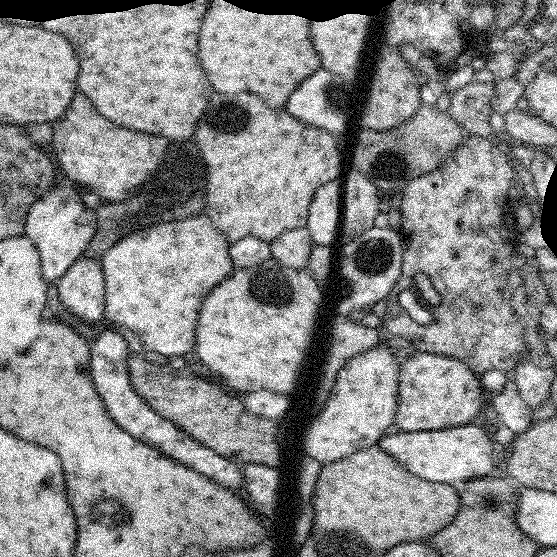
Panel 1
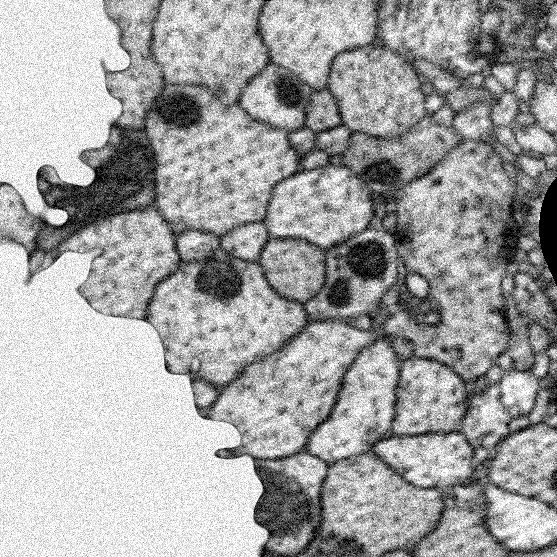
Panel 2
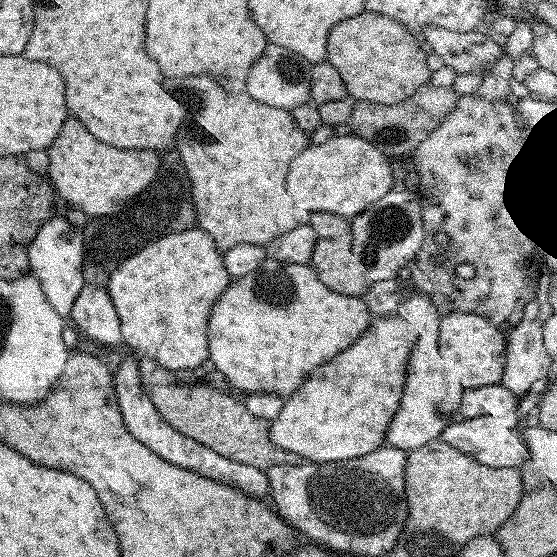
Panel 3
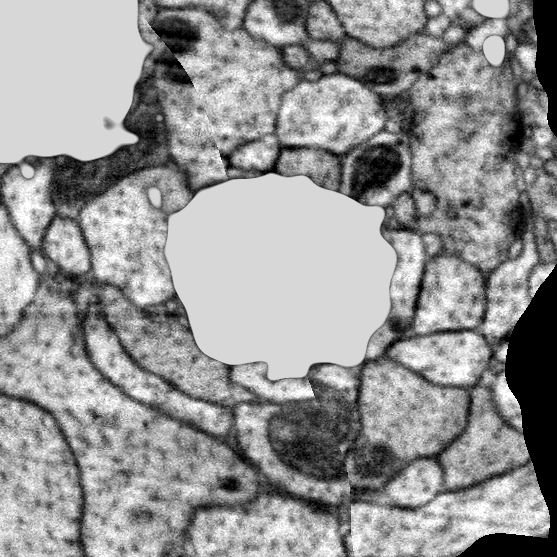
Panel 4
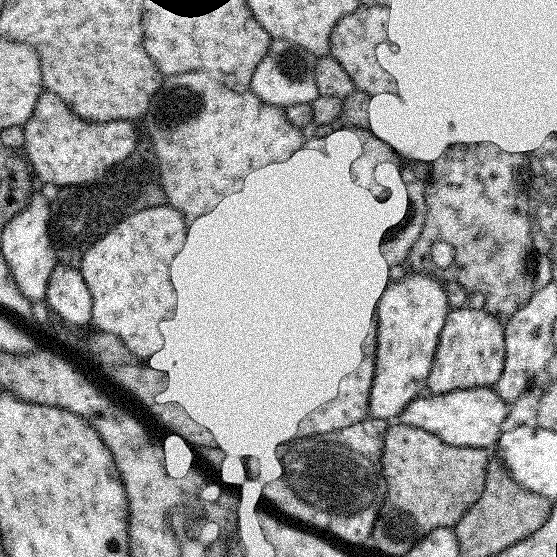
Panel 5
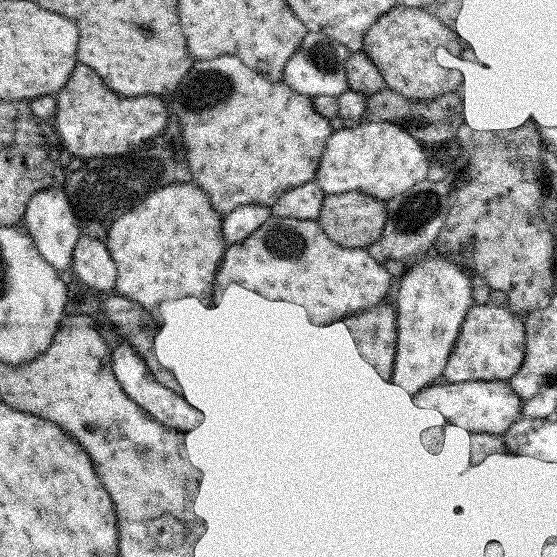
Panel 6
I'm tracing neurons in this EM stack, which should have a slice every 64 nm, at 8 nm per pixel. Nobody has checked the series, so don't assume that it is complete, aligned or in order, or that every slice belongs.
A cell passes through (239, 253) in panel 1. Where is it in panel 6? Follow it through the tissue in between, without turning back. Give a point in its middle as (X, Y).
(241, 223)

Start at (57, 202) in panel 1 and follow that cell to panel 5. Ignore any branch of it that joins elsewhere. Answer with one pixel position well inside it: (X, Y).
(26, 243)

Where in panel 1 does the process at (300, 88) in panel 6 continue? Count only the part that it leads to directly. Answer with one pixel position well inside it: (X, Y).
(324, 100)

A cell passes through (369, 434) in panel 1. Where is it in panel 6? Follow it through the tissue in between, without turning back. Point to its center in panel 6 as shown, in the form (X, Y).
(435, 296)

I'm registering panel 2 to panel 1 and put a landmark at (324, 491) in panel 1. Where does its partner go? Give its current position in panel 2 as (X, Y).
(328, 494)

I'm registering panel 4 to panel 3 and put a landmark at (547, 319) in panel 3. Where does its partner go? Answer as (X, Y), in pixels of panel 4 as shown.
(531, 265)

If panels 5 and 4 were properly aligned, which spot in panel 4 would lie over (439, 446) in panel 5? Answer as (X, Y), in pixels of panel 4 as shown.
(418, 385)

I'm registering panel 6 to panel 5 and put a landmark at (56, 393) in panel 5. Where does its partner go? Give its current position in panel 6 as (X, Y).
(48, 401)

